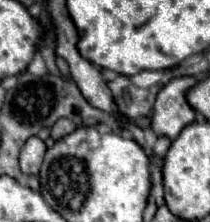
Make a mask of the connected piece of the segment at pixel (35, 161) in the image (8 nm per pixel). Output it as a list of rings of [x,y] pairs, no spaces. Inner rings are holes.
[[[38,136],[30,138],[24,144],[22,152],[20,152],[20,170],[26,176],[38,176],[40,166],[42,166],[42,158],[44,158],[44,152],[46,152],[44,142]]]

